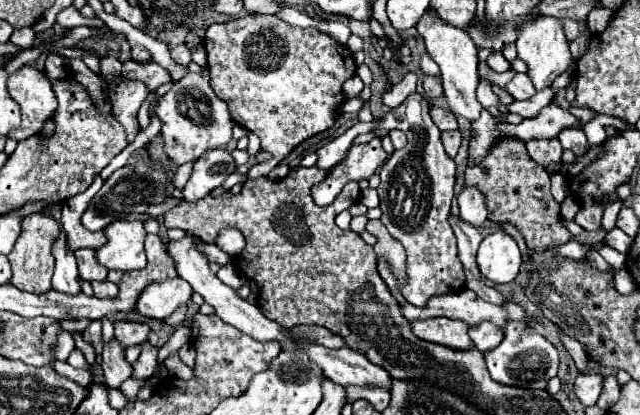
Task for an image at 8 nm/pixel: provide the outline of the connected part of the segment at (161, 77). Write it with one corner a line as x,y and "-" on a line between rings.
127,60
123,64
123,70
121,74
125,78
133,78
133,80
141,80
145,86
147,86
147,92
153,92
155,88
159,88
161,84
167,84
171,82
169,74
165,68
161,68
157,62
151,62
151,64
137,64
133,60

